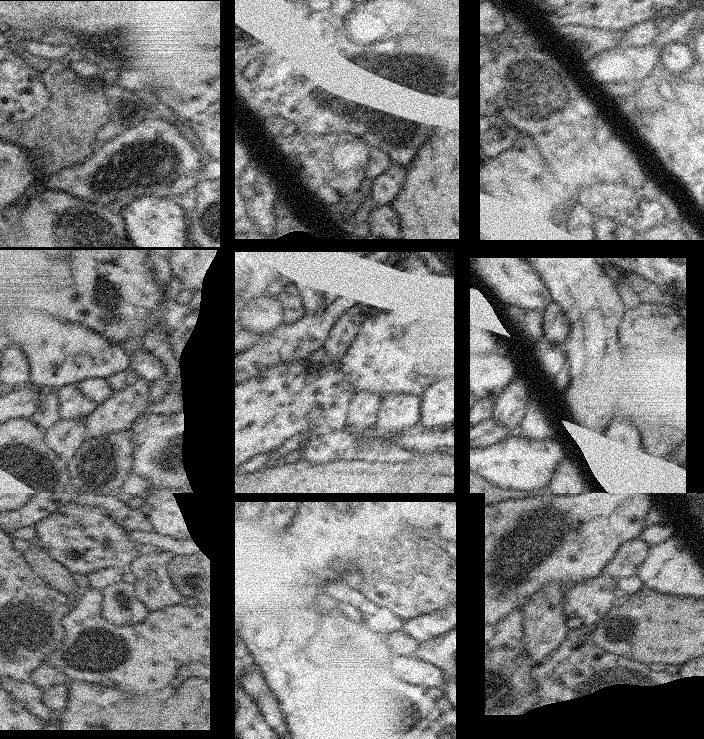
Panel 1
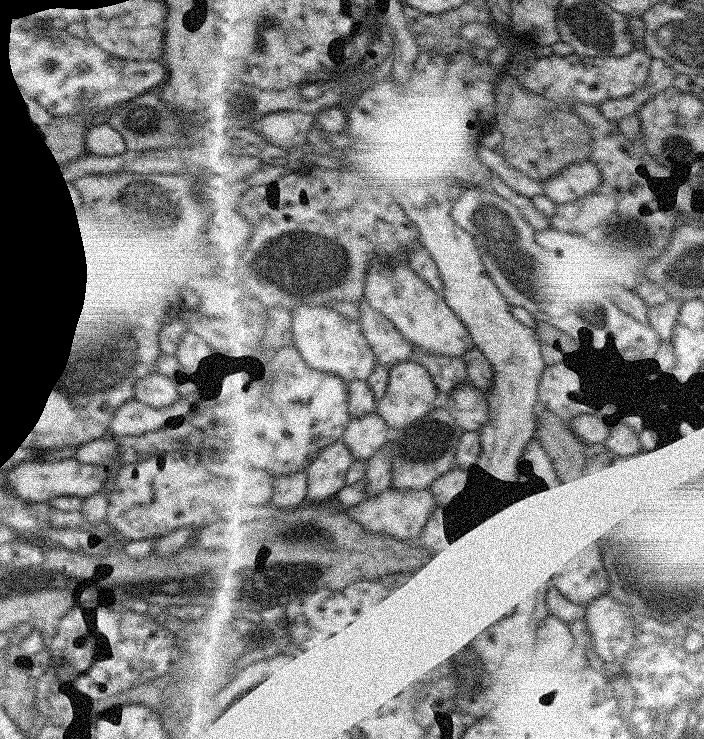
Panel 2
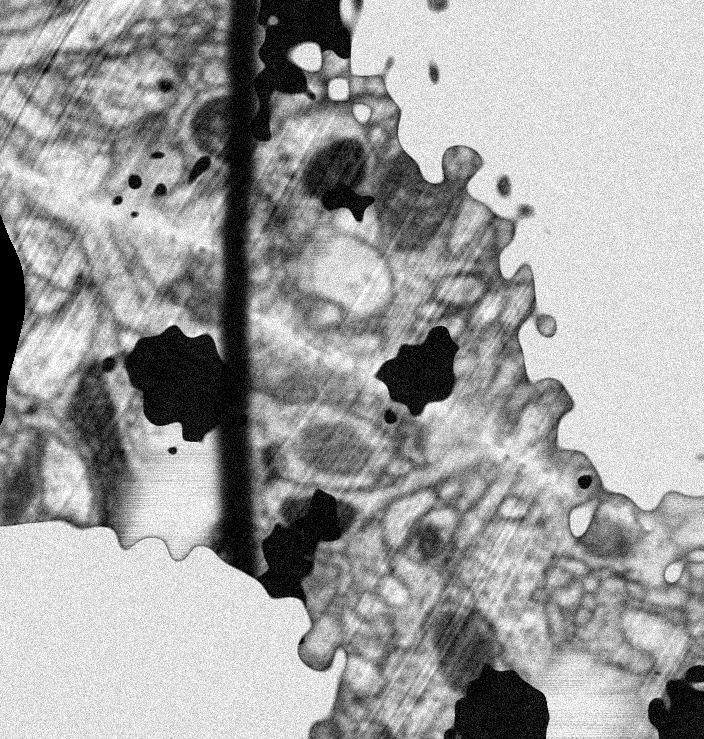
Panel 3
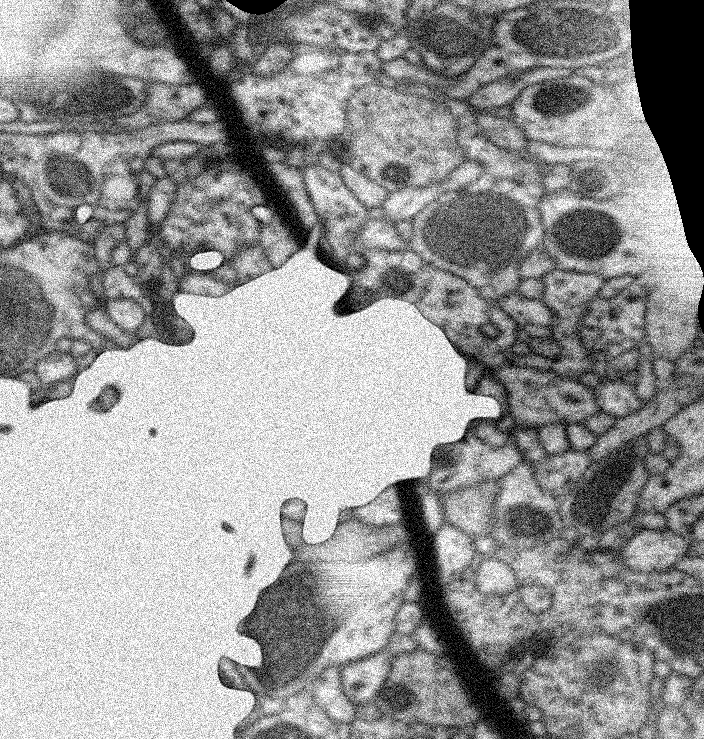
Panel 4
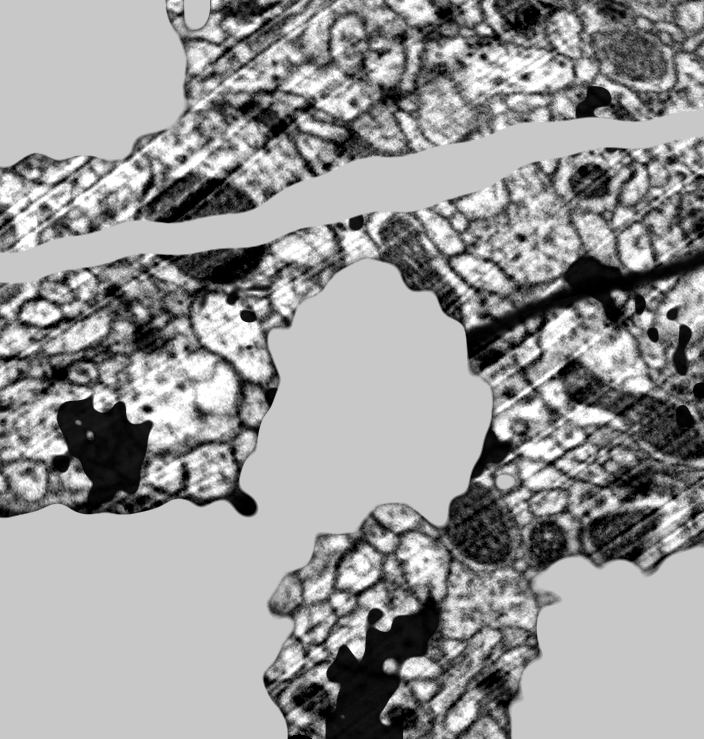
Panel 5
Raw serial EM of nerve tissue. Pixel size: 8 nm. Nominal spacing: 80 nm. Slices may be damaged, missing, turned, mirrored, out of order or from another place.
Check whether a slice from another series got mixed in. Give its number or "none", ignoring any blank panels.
3

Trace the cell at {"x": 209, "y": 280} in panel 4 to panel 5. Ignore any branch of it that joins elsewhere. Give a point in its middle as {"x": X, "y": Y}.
{"x": 225, "y": 325}

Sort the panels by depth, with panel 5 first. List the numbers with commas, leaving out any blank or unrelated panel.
5, 2, 1, 4

